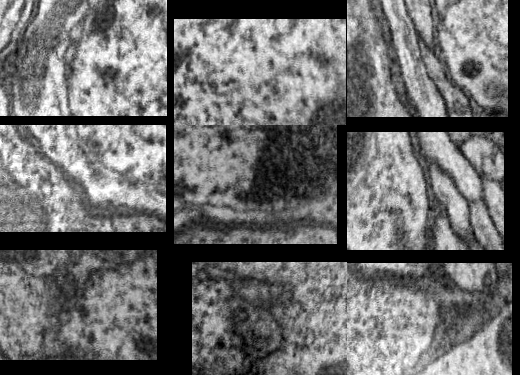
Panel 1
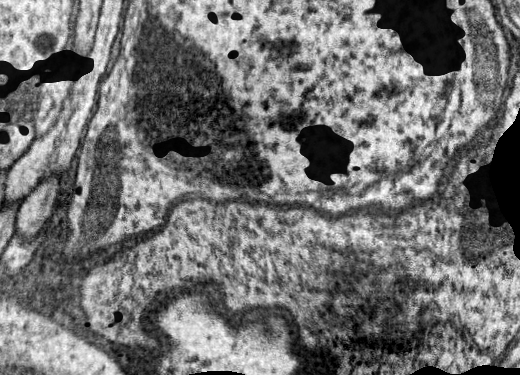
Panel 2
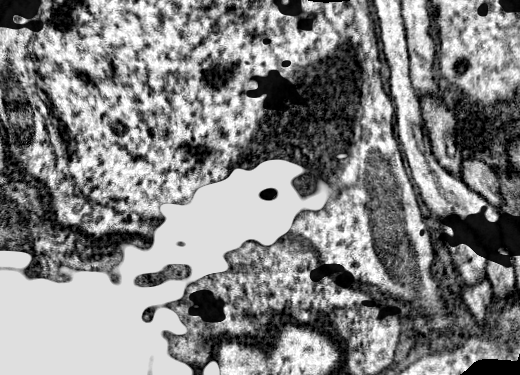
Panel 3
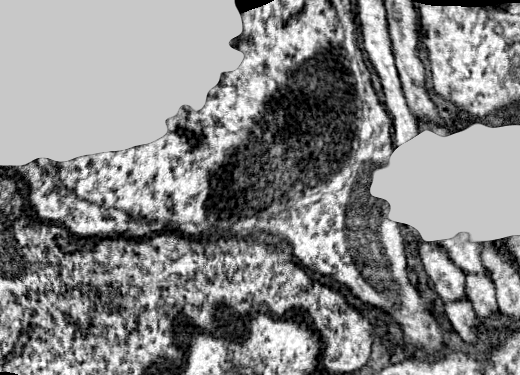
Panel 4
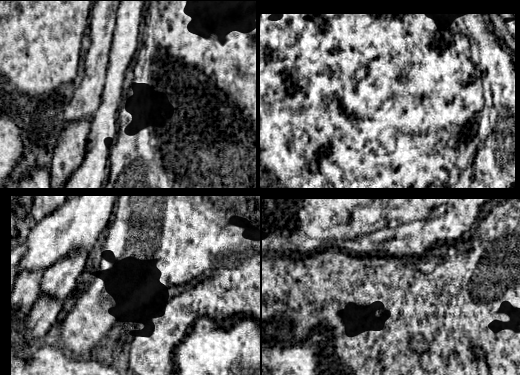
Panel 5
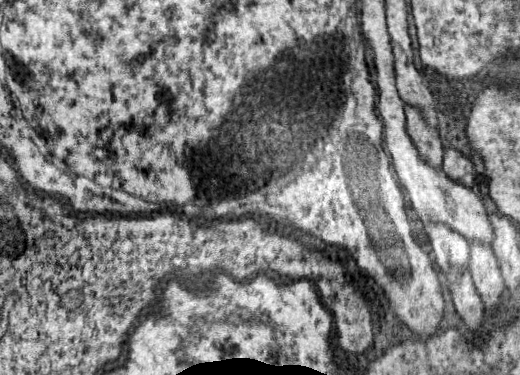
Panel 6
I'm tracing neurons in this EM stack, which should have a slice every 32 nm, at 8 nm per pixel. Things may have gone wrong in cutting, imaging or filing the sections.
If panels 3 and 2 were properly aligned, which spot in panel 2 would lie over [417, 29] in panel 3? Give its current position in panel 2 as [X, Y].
[88, 7]

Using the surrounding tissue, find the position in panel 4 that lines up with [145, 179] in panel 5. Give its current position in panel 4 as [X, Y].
[356, 182]

